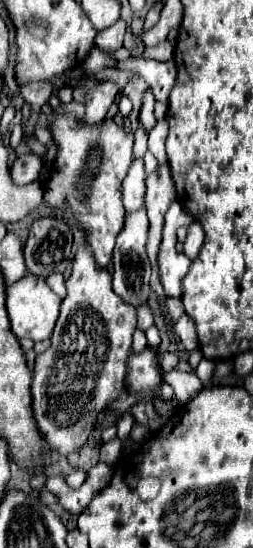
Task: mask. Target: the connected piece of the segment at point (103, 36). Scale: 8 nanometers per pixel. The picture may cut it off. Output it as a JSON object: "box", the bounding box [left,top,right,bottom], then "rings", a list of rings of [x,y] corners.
{"box":[97,19,127,59],"rings":[[[119,19],[111,29],[105,29],[97,35],[97,49],[113,59],[113,53],[123,47],[125,31],[127,31],[127,23],[123,19]]]}

